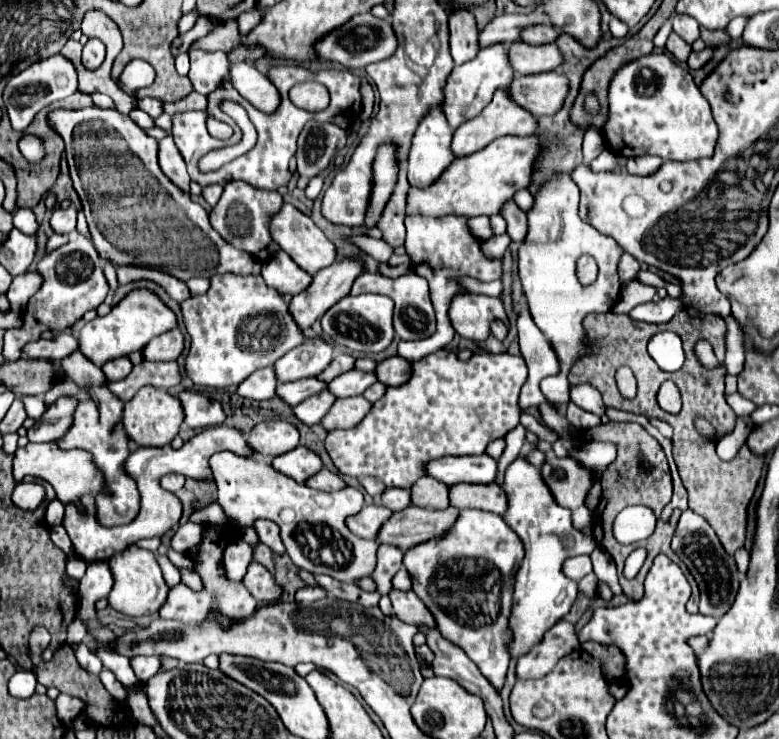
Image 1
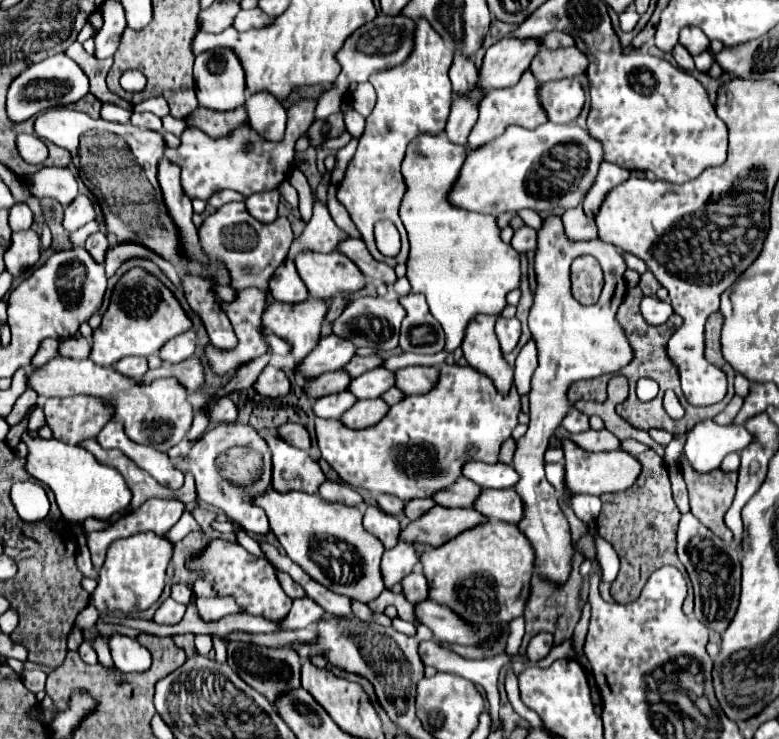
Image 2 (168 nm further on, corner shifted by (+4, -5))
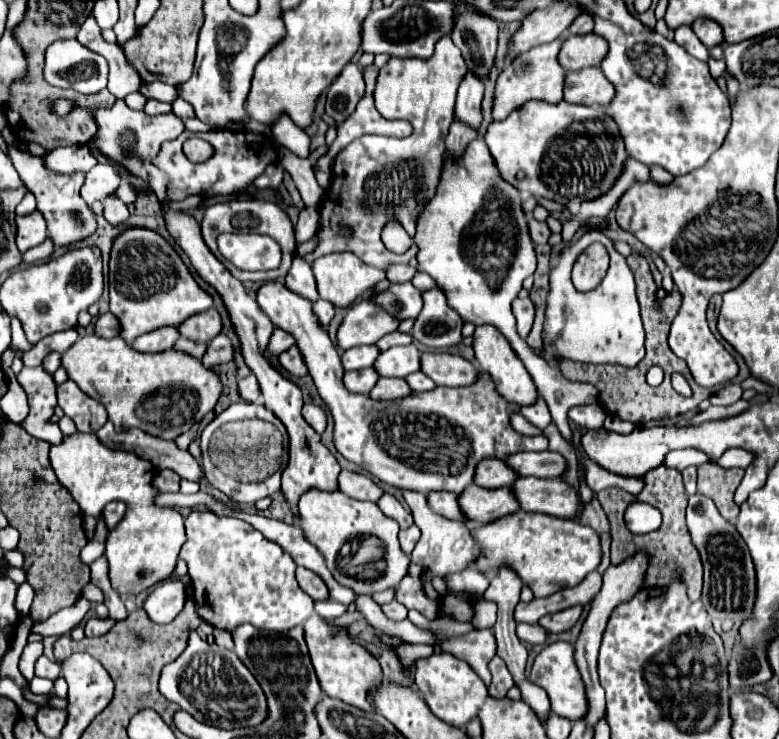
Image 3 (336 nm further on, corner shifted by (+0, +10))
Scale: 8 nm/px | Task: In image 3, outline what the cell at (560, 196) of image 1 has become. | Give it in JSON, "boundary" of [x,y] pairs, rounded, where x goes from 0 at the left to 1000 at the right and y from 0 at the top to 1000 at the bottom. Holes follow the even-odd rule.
{"boundary":[[[769,313],[748,318],[743,326],[736,326],[723,342],[715,361],[707,367],[707,394],[702,402],[700,440],[700,483],[705,491],[712,491],[715,483],[728,483],[746,491],[789,491],[800,497],[815,497],[828,480],[828,448],[820,426],[820,410],[815,399],[815,378],[802,348],[789,340],[782,321]],[[759,329],[779,332],[784,348],[777,378],[759,394],[743,396],[733,383],[733,364],[738,350]]]}

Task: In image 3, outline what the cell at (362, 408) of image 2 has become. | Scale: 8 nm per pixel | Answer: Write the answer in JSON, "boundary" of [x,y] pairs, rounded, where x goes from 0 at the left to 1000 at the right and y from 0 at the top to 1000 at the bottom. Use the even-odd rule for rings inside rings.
{"boundary":[[[489,510],[481,521],[481,526],[476,526],[474,537],[479,540],[512,540],[512,537],[522,537],[528,535],[528,524],[520,513],[507,513],[507,510]]]}

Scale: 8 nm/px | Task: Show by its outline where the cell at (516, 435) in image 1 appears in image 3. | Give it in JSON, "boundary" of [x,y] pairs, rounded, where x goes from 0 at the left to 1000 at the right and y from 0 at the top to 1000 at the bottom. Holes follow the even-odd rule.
{"boundary":[[[689,537],[689,543],[684,548],[669,551],[669,562],[677,564],[692,581],[700,581],[707,572],[707,562],[705,562],[705,553],[702,553],[702,545],[697,543],[697,537]]]}

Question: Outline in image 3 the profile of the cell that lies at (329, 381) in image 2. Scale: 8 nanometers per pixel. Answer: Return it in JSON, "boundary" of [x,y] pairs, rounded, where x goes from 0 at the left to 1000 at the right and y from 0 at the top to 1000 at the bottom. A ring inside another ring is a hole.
{"boundary":[[[466,467],[466,470],[451,470],[445,472],[440,480],[438,480],[438,488],[440,488],[440,497],[443,502],[451,502],[451,499],[469,499],[469,497],[476,497],[481,491],[481,486],[487,483],[487,472],[481,467]]]}

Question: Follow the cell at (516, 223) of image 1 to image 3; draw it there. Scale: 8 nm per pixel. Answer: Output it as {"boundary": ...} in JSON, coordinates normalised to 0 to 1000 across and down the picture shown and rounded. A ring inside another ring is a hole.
{"boundary":[[[679,296],[679,315],[682,315],[682,323],[687,329],[702,329],[707,313],[702,307],[702,302],[697,299],[687,299],[687,296]]]}

